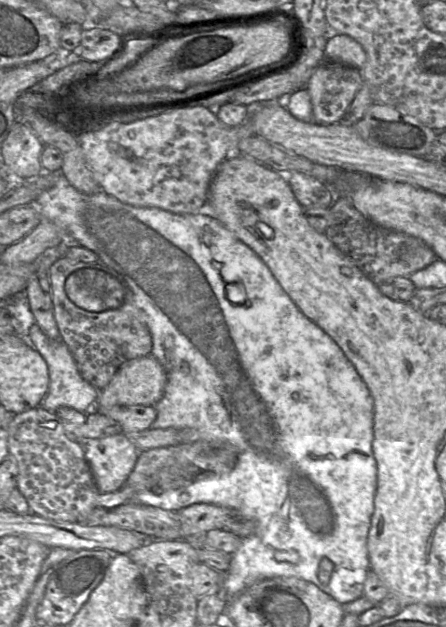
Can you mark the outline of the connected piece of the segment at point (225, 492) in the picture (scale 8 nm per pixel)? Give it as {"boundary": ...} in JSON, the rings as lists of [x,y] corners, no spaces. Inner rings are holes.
{"boundary":[[[61,173],[54,186],[39,195],[35,205],[41,219],[54,223],[66,237],[96,253],[99,261],[120,274],[132,289],[136,306],[142,312],[151,334],[150,355],[162,365],[167,378],[163,396],[155,405],[157,416],[152,427],[191,429],[196,432],[198,441],[228,442],[240,451],[236,466],[228,474],[195,478],[187,485],[168,489],[161,494],[144,493],[135,497],[135,501],[176,512],[193,504],[209,503],[231,509],[255,523],[255,532],[243,538],[240,546],[231,554],[225,582],[227,605],[256,582],[274,577],[296,577],[311,582],[341,605],[360,598],[370,572],[367,537],[377,489],[377,463],[372,446],[374,402],[365,382],[340,347],[298,309],[259,256],[206,209],[196,214],[174,214],[155,207],[135,207],[102,191],[92,195],[81,193]],[[323,559],[328,559],[334,565],[332,575],[326,582],[319,579]]]}

